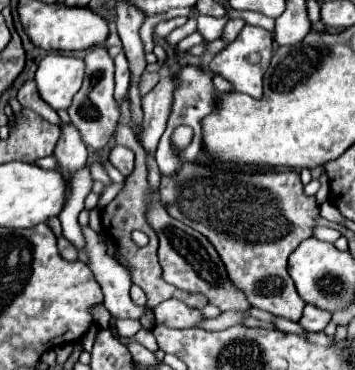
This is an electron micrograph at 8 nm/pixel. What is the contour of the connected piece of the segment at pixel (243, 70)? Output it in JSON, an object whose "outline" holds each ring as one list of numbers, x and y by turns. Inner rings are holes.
{"outline":[[246,25,240,35,236,37,236,41,232,41,228,47,224,47,210,63,210,69,218,75,222,75,226,81,232,83,234,91,238,93,246,93,254,99,262,97,262,77,270,65,272,59,272,51,274,51,274,41,272,35,262,29,262,27,254,27,254,25]]}

